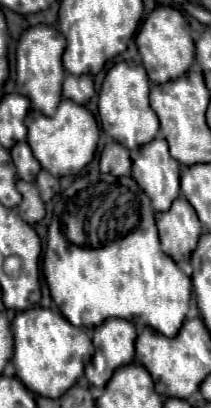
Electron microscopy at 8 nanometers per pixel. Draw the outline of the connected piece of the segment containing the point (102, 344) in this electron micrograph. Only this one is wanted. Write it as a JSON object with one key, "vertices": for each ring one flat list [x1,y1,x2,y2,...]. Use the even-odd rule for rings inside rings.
{"vertices":[[108,319,104,321,104,325,94,327,92,341,94,341,96,351,102,353,104,365,96,365,96,361,88,363,86,377,90,375,88,379,92,381,92,385,102,389,120,365,132,363,136,355,134,351,136,327,124,319],[92,365,96,365,96,369,92,369]]}

